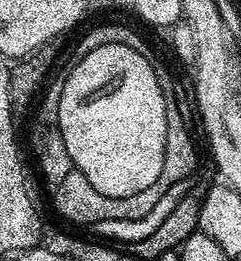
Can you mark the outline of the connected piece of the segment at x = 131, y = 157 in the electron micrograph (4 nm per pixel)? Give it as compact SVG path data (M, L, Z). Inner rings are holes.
M93 47L86 49L86 54L70 69L70 74L65 74L60 91L60 107L58 108L58 129L62 133L64 143L68 147L68 155L73 168L79 169L84 175L88 175L88 183L96 187L109 197L131 197L136 191L144 191L146 185L154 182L154 177L160 175L162 166L162 154L164 152L164 124L162 85L150 85L150 72L154 69L142 69L142 61L134 61L134 49L130 53L98 53Z

